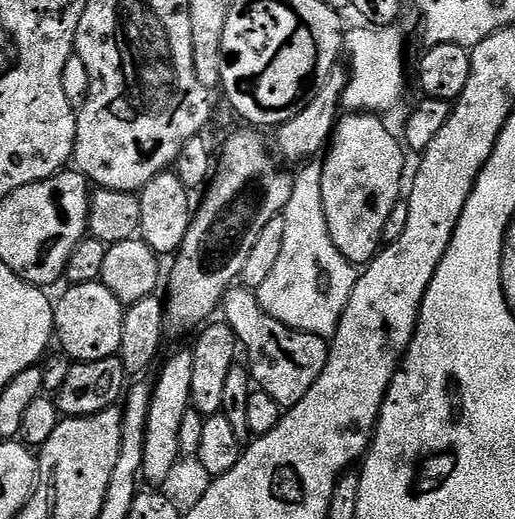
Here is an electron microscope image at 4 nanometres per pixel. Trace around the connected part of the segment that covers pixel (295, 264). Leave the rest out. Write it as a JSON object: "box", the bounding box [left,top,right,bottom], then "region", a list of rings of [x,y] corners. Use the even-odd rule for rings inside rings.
{"box":[257,162,357,334],"region":[[[307,162],[293,176],[293,190],[281,213],[285,222],[285,242],[275,267],[257,289],[263,312],[277,318],[298,332],[333,334],[341,322],[341,314],[353,294],[357,279],[356,265],[350,264],[333,246],[329,226],[325,222],[325,206],[321,198],[322,163]]]}

